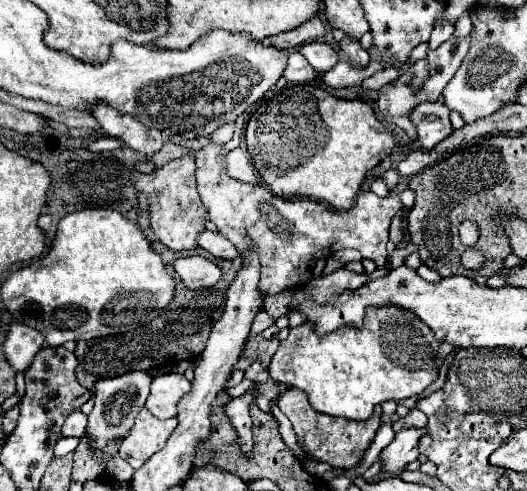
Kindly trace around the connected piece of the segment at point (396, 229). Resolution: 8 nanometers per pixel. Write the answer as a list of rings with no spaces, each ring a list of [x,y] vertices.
[[[400,210],[390,226],[390,240],[396,244],[396,248],[404,248],[410,242],[410,236],[406,234],[406,218],[408,210]]]

